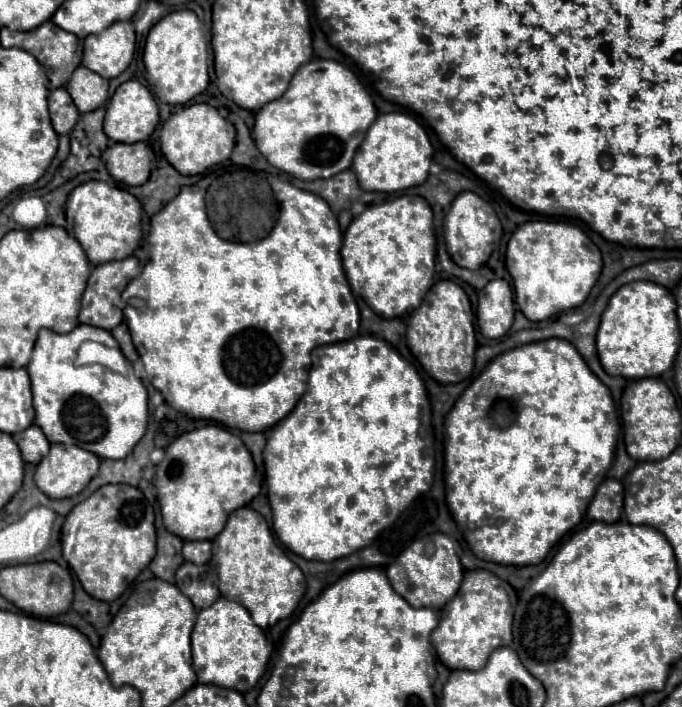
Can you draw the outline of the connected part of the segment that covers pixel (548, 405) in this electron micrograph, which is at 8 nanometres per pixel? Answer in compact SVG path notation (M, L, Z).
M566 340L530 342L494 358L445 419L446 504L470 550L496 564L540 564L550 548L582 520L590 496L606 478L621 426L618 417L610 390Z

